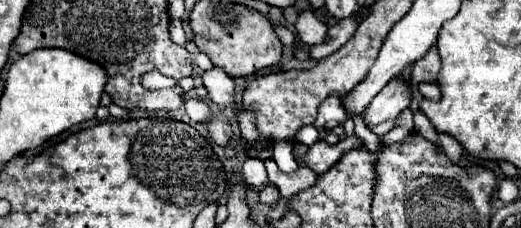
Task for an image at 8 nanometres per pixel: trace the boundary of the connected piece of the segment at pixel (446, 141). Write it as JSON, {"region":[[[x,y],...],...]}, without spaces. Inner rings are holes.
{"region":[[[444,132],[438,134],[438,140],[440,140],[440,146],[444,148],[444,152],[448,154],[448,158],[452,162],[460,162],[460,158],[462,158],[462,146],[458,144],[458,140],[452,138],[450,134],[444,134]]]}

